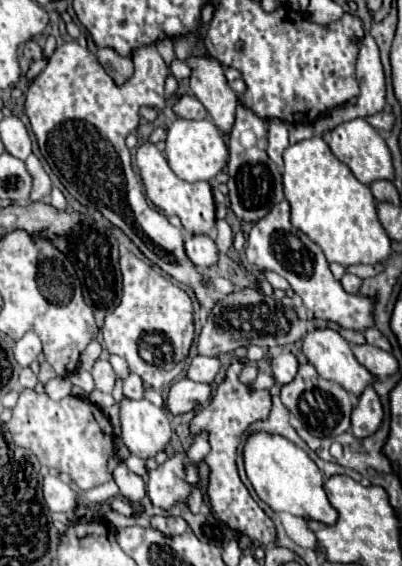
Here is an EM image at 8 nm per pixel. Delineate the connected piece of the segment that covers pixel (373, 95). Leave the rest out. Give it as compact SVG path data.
M365 34L357 58L357 80L359 80L359 100L351 106L341 106L329 112L325 118L319 118L313 126L317 134L325 136L333 130L335 122L347 122L355 118L367 118L385 108L385 74L379 60L379 48L371 34Z

